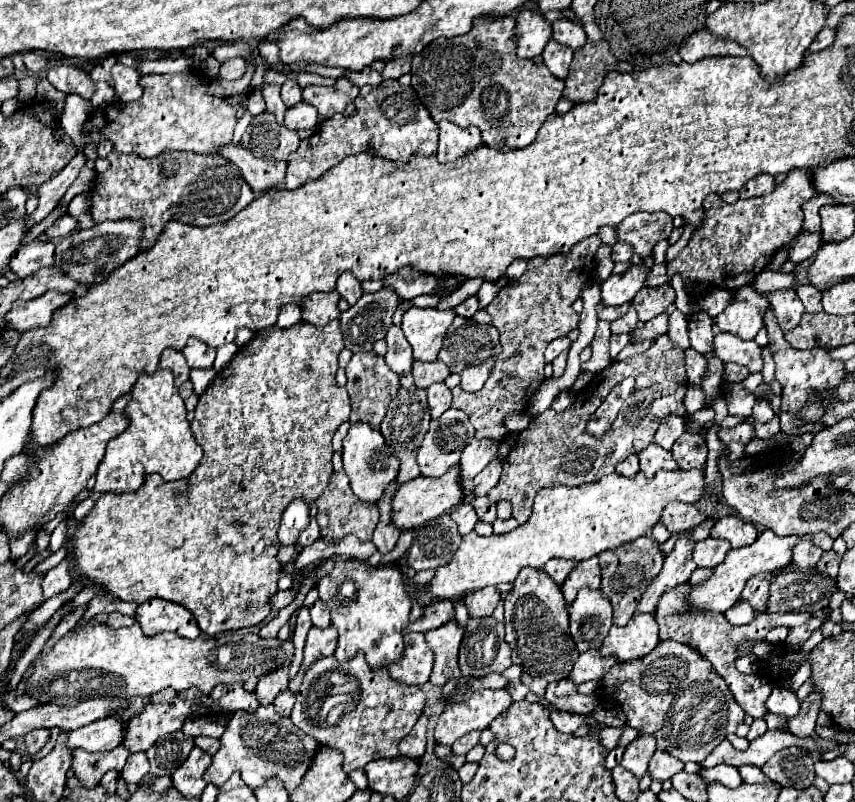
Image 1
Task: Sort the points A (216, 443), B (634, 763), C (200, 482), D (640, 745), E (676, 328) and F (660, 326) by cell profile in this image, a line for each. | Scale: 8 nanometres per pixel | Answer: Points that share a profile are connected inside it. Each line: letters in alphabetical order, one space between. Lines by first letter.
A C
B D
E
F

